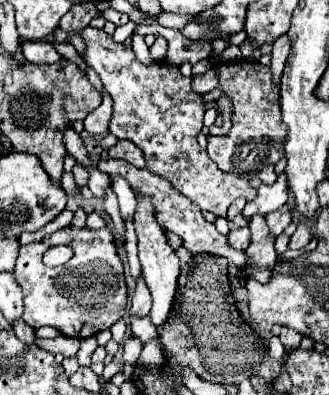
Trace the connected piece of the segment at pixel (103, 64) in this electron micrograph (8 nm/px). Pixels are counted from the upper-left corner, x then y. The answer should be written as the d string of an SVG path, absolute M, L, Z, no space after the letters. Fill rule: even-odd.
M87 26L75 32L65 32L61 28L53 32L53 40L57 44L67 44L71 36L85 40L83 58L87 66L99 74L105 92L109 92L113 100L109 132L137 144L145 154L149 172L169 180L173 188L177 188L201 210L209 210L219 216L227 214L227 208L235 198L243 196L253 200L257 196L257 190L249 186L247 178L221 172L197 144L197 134L203 128L205 102L201 100L201 94L191 90L191 78L181 76L179 68L169 66L163 60L153 66L143 66L129 46L115 42L111 34L105 34L105 30Z

